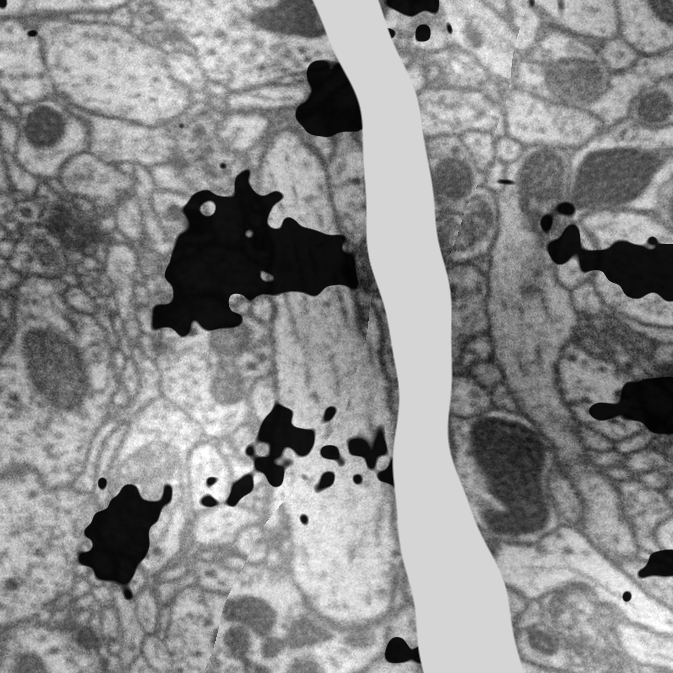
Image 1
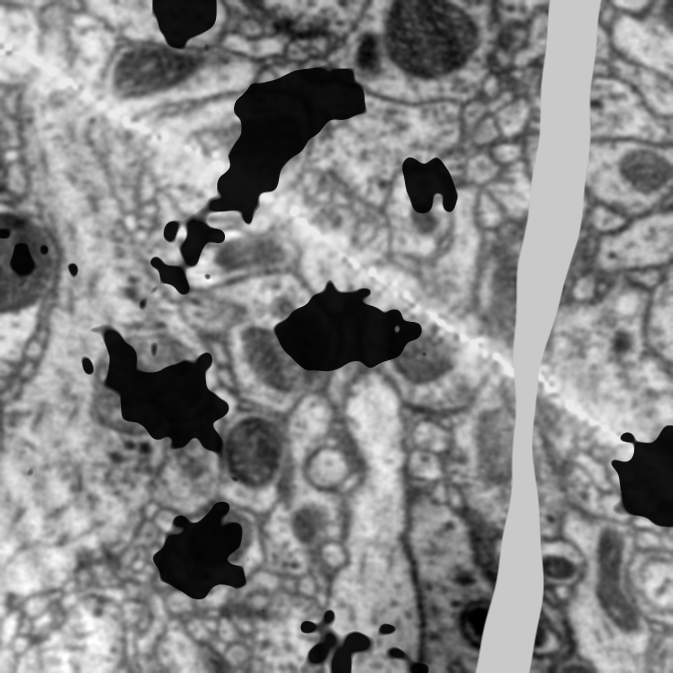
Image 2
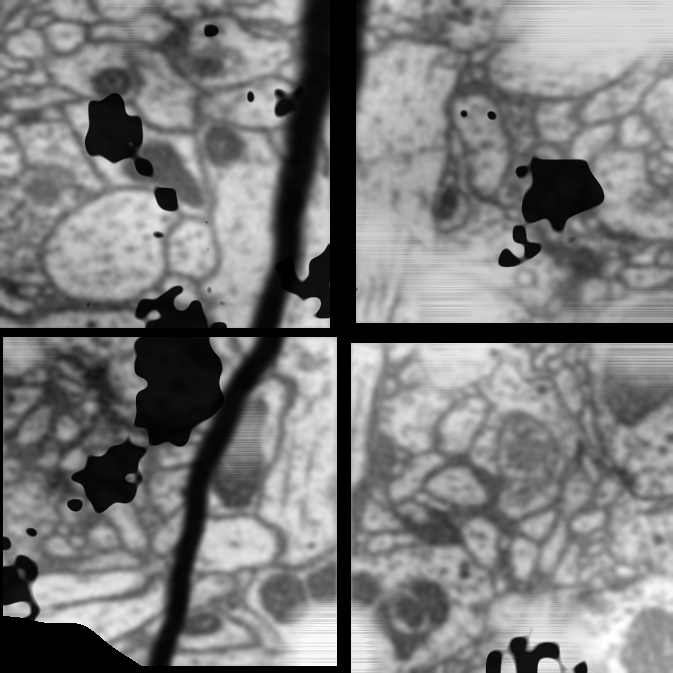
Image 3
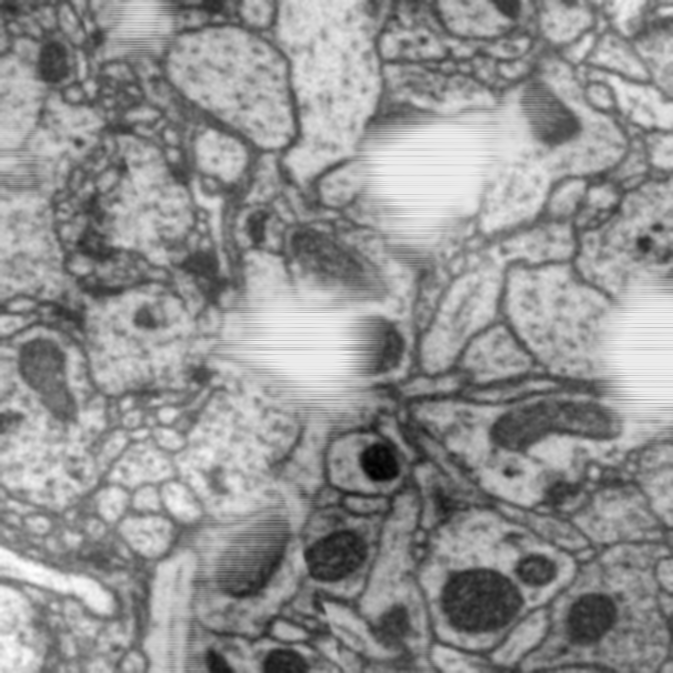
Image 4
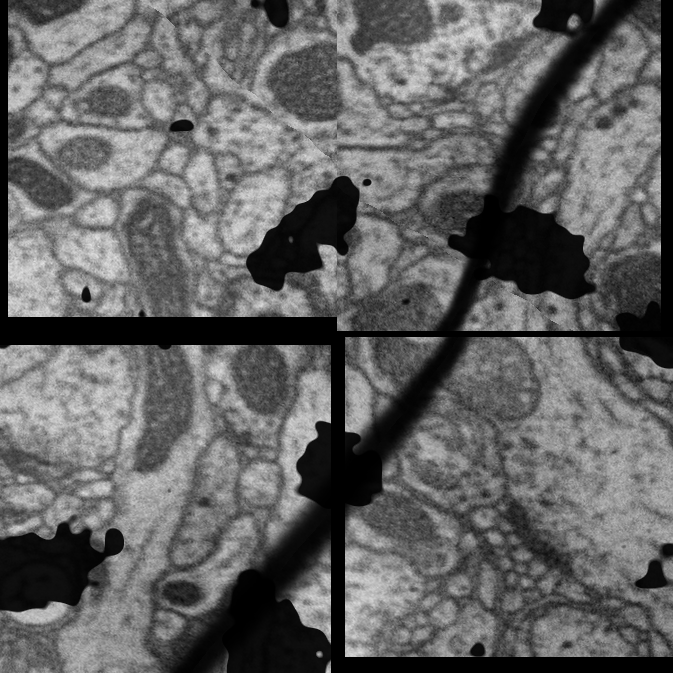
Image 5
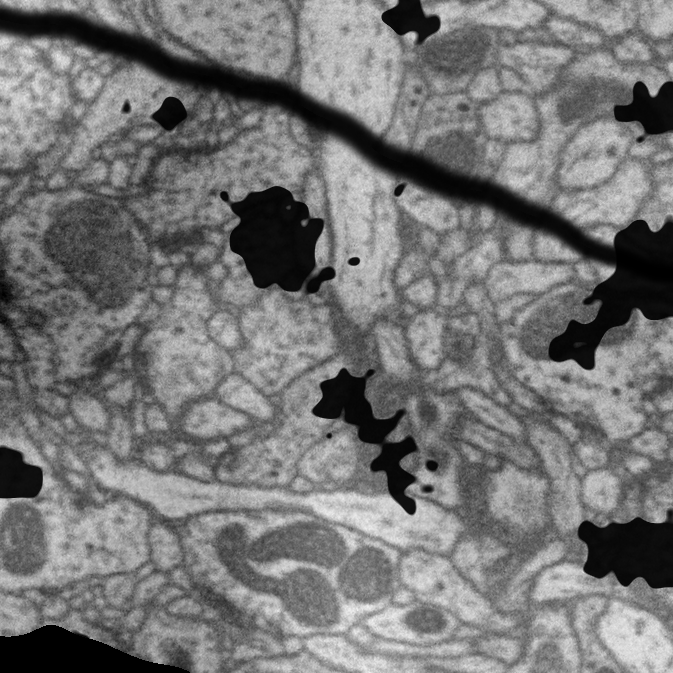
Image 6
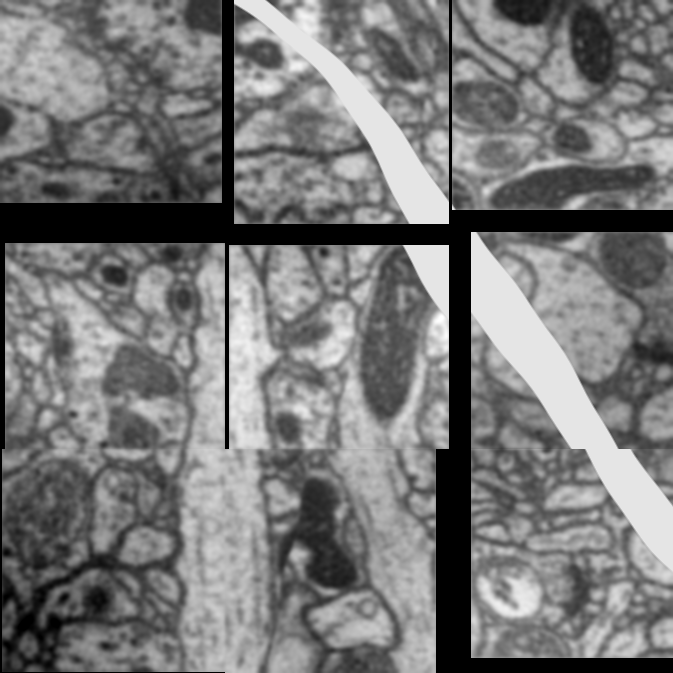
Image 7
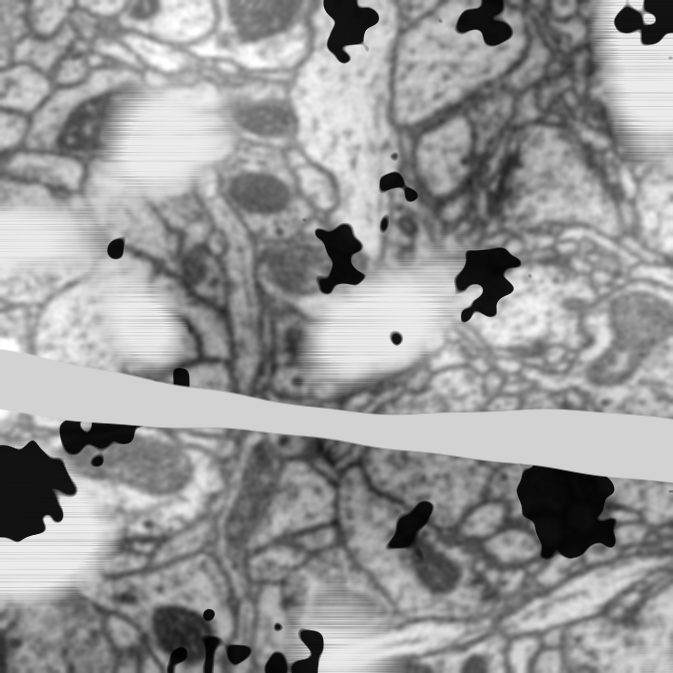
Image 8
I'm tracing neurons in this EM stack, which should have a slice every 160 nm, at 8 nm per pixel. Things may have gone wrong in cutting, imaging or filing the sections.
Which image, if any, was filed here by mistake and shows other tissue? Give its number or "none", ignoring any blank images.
none

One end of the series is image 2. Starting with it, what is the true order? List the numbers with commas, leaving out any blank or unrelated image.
2, 5, 7, 1, 3, 6, 8, 4

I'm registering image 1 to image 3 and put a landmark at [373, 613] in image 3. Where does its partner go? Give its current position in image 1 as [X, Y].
[278, 634]

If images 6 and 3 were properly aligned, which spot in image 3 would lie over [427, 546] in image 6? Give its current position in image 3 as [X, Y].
[229, 560]

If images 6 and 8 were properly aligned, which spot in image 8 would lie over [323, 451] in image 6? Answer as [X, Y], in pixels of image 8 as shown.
[384, 590]

